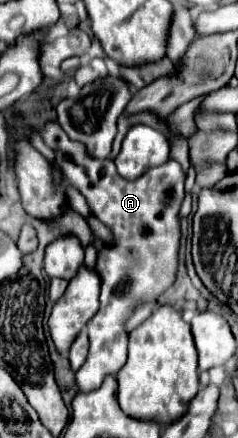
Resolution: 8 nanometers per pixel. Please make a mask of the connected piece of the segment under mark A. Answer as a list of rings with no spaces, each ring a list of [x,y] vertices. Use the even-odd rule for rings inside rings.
[[[56,121],[46,123],[44,143],[54,149],[56,161],[64,177],[88,201],[92,213],[114,231],[114,245],[98,255],[96,271],[102,277],[100,309],[88,321],[90,353],[86,363],[76,371],[76,387],[80,393],[90,393],[102,385],[104,377],[116,375],[126,363],[126,331],[124,323],[142,301],[154,301],[174,281],[178,245],[180,245],[180,219],[178,211],[184,201],[184,173],[182,167],[170,159],[168,163],[148,169],[142,177],[126,181],[116,173],[110,159],[98,161],[86,153],[82,143],[70,141]]]

